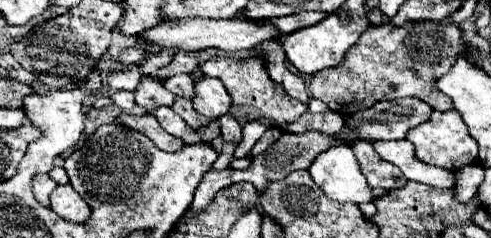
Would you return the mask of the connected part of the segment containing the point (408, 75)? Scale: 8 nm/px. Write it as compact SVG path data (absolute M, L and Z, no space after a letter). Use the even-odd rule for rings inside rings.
M419 21L395 27L383 23L369 27L359 43L347 51L343 63L333 69L323 69L311 79L311 97L321 99L331 111L351 115L359 109L367 109L383 99L419 97L437 111L449 111L451 99L435 87L435 79L445 75L461 49L465 49L463 31L455 23L447 21Z

